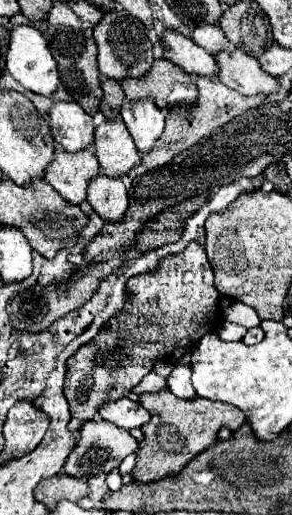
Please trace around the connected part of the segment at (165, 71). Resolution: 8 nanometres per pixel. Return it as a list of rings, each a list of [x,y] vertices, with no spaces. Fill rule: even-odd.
[[[159,58],[153,62],[153,66],[151,66],[151,70],[147,70],[147,74],[143,74],[141,78],[123,78],[121,86],[125,90],[127,100],[153,96],[157,106],[177,108],[175,104],[169,104],[171,86],[175,82],[191,84],[191,76],[177,64],[169,62],[167,58]]]

